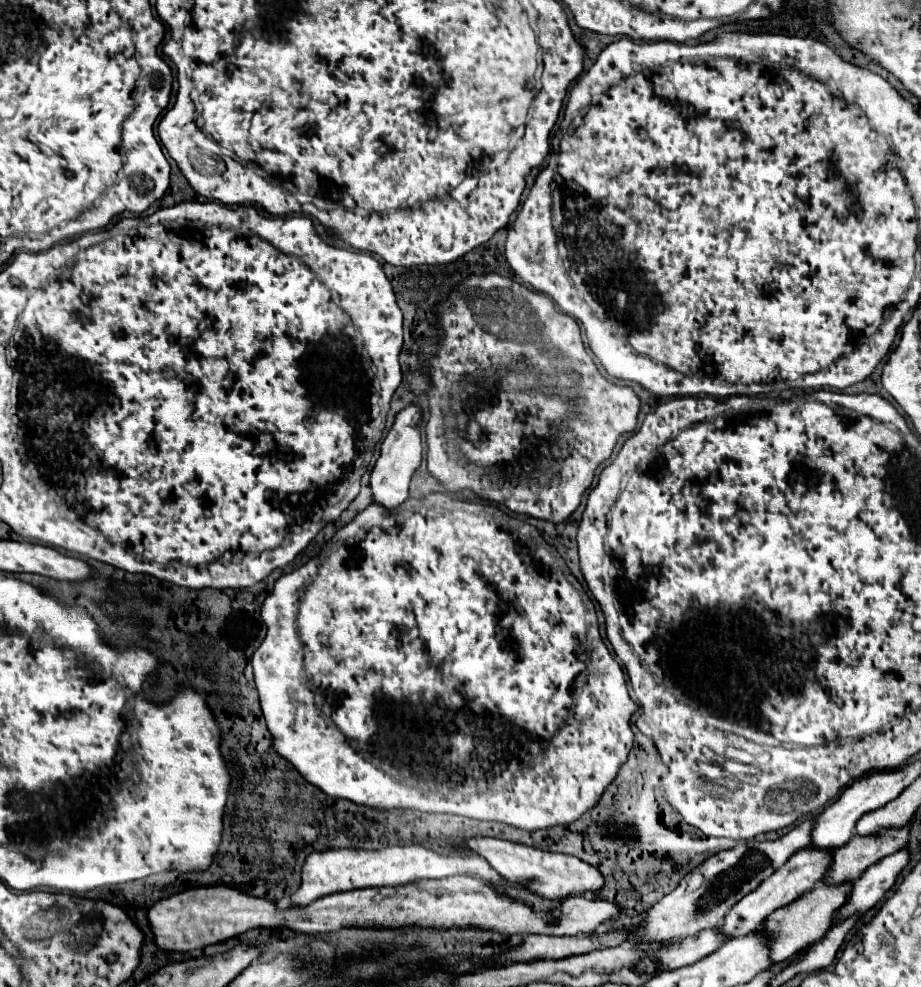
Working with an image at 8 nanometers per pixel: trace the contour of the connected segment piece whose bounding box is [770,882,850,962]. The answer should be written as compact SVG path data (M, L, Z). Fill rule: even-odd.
M818 882L814 888L804 892L800 898L790 902L788 906L772 912L770 916L772 916L772 920L776 920L776 928L780 928L780 940L776 940L776 944L772 944L772 960L784 962L790 956L794 956L796 952L800 952L802 948L816 942L820 936L824 936L826 928L830 928L834 916L846 904L848 896L850 896L850 884L830 886L830 884Z

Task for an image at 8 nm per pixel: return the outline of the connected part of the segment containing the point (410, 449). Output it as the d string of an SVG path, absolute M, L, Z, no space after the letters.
M408 406L396 416L396 422L388 436L382 442L380 458L376 460L372 474L370 474L370 488L372 488L372 502L380 504L388 510L398 508L408 498L408 484L414 470L420 466L422 460L422 440L420 440L420 408Z

